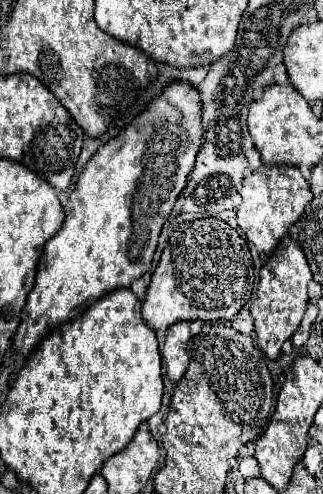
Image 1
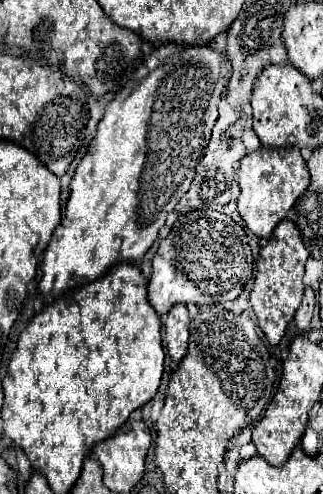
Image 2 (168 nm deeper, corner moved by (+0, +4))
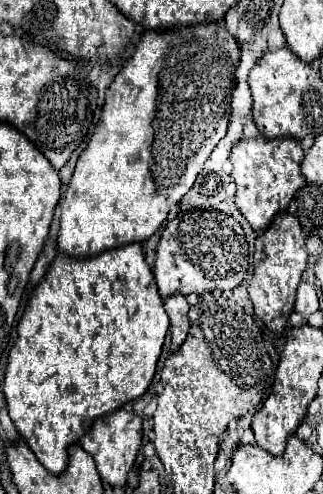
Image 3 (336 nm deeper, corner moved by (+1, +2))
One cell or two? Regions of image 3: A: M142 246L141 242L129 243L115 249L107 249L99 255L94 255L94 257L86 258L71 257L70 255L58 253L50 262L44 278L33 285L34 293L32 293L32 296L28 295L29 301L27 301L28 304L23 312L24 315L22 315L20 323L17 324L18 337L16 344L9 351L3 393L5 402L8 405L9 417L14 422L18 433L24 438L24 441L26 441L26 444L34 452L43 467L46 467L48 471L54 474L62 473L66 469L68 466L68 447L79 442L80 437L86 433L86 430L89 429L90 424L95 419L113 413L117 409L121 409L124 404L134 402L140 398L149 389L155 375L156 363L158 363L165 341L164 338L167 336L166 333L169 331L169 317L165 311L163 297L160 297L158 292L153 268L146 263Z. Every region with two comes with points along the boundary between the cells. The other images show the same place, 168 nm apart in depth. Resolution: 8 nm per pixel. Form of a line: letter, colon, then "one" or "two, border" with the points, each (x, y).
A: one

